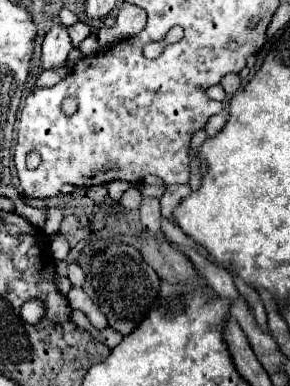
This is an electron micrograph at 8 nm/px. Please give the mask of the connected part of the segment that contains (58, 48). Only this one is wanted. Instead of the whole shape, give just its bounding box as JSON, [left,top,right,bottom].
[41,25,73,69]

